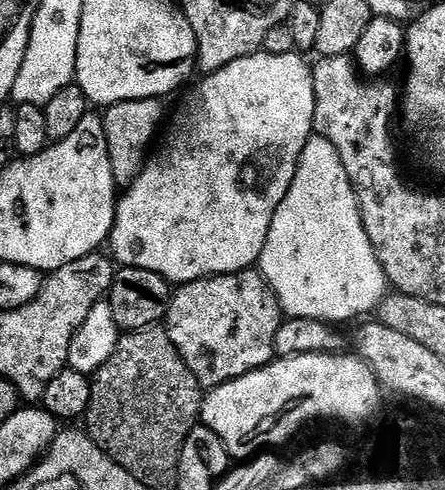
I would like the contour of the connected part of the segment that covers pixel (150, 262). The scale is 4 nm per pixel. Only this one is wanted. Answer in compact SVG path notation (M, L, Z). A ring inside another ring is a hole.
M258 53L256 55L248 55L242 59L236 59L231 61L223 69L214 71L204 76L205 80L186 97L181 103L181 108L173 115L173 124L169 127L169 136L165 139L165 144L161 147L161 152L157 156L154 154L152 158L146 162L145 167L139 173L139 177L135 177L135 181L129 188L118 198L117 201L117 212L115 213L115 221L113 222L113 233L109 236L107 243L111 250L111 255L114 260L121 267L138 267L139 269L147 269L151 273L159 273L163 278L169 280L170 284L173 285L184 285L186 283L194 283L200 279L210 279L212 275L230 275L236 271L247 271L250 270L260 260L261 254L263 253L263 245L267 245L267 233L271 229L271 221L275 217L275 209L279 209L279 205L283 201L283 197L287 197L287 189L291 189L291 181L295 181L295 169L297 168L297 162L299 157L303 153L303 149L307 145L307 141L314 134L315 128L313 122L315 121L315 85L313 84L313 69L312 66L307 62L304 63L300 59L300 54L294 53L291 55L267 55L264 53Z

